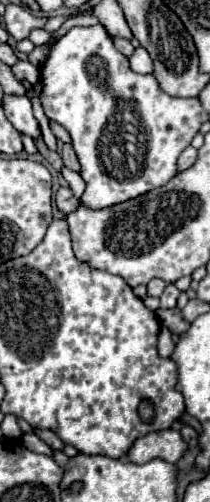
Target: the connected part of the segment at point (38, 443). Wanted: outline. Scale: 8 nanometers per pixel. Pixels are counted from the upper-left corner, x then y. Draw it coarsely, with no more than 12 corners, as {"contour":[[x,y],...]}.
{"contour":[[23,434],[26,448],[52,457],[49,448],[36,434]]}

